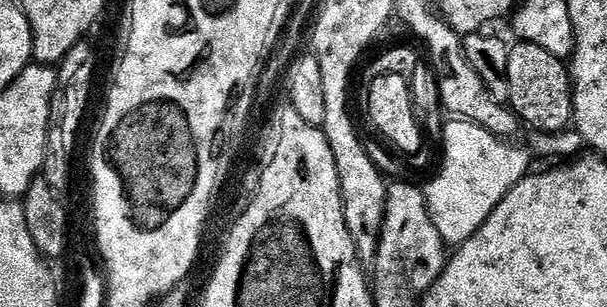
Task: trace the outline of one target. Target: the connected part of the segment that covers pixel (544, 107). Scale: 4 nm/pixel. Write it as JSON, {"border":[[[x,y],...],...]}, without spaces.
{"border":[[[522,41],[509,50],[507,80],[509,81],[509,106],[524,124],[539,133],[558,133],[572,126],[571,72],[564,60],[545,53],[541,45]]]}

